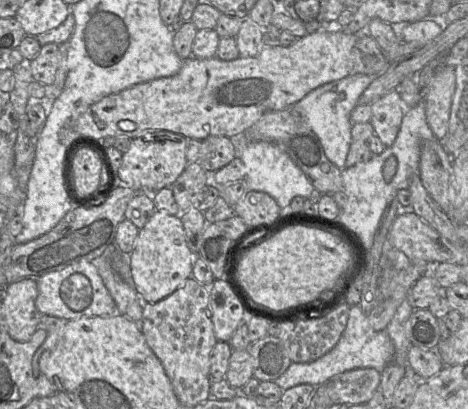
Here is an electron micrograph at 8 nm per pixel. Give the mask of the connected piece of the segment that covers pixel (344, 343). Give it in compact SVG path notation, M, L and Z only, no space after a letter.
M361 306L350 307L347 326L336 346L327 354L309 363L292 362L287 370L275 380L283 390L300 384L319 386L328 383L334 377L353 369L374 368L382 373L393 361L394 345L386 331L375 331Z

